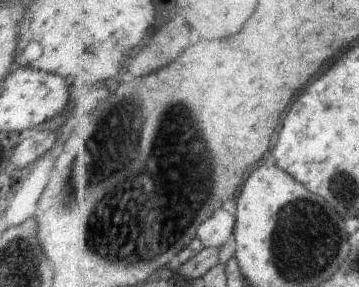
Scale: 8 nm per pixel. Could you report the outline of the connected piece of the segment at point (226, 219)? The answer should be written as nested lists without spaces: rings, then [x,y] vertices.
[[[218,209],[218,213],[202,225],[198,237],[204,242],[206,248],[220,248],[235,235],[237,216],[226,209]]]

